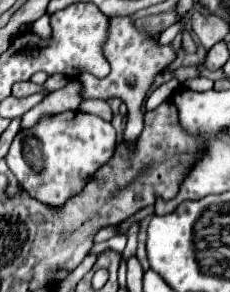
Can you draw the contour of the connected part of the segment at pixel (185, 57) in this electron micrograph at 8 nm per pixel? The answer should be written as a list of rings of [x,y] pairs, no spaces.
[[[177,36],[172,42],[172,47],[177,51],[177,57],[173,63],[171,63],[168,67],[168,71],[173,71],[179,67],[185,67],[193,64],[201,64],[203,63],[207,50],[200,44],[196,44],[196,52],[195,53],[184,53],[180,49],[180,36]]]

